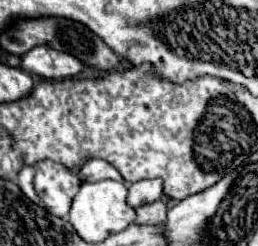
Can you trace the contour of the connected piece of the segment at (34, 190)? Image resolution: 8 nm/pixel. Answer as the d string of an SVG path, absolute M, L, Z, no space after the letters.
M51 160L23 166L17 184L31 202L59 218L69 214L73 196L81 188L81 180L67 166Z

